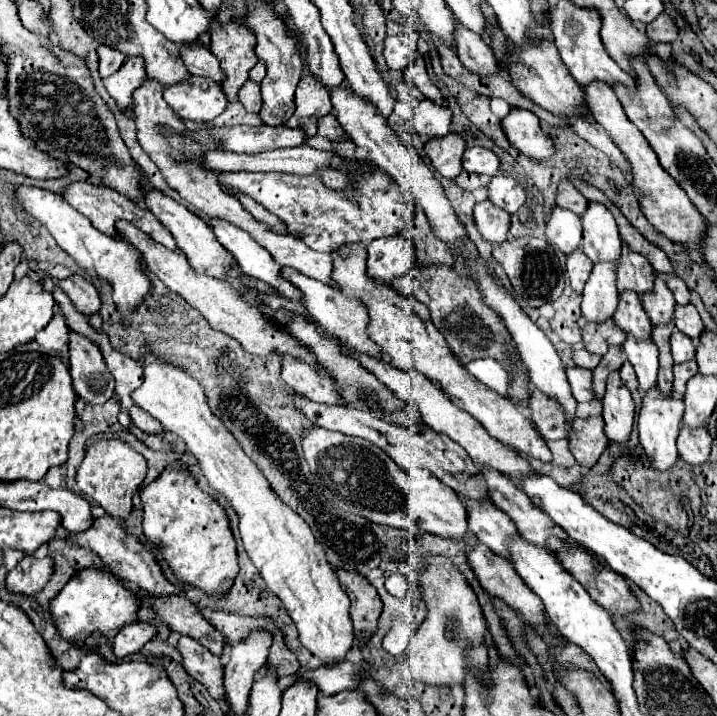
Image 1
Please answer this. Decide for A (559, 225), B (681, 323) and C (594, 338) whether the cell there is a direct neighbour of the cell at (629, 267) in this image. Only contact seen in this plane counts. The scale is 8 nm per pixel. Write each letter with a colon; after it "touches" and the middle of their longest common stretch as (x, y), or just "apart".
A: apart
B: apart
C: apart

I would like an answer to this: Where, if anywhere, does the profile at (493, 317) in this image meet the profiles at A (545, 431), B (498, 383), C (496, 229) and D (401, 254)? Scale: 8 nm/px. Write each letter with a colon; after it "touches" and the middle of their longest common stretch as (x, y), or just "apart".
A: touches (529, 396)
B: touches (499, 363)
C: apart
D: touches (404, 273)

